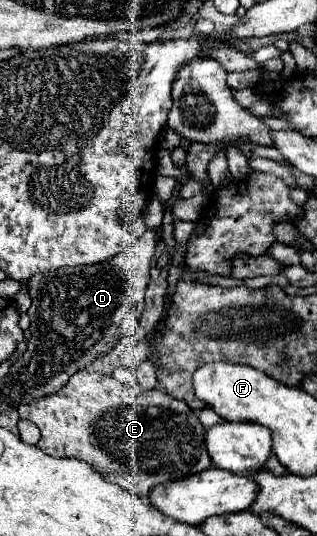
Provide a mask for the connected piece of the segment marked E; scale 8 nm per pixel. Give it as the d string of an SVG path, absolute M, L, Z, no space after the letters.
M83 369L83 371L77 371L77 375L73 375L73 377L69 379L69 383L65 383L65 387L61 387L57 393L47 395L47 397L41 397L41 399L35 399L33 403L21 405L21 407L19 407L19 417L21 417L21 419L29 419L29 421L33 421L33 423L39 427L41 439L39 439L37 447L39 447L41 451L45 451L45 453L51 455L51 457L75 457L75 459L85 459L87 463L93 463L95 471L101 473L107 481L117 483L119 487L127 489L129 493L133 493L133 495L137 495L137 497L147 497L149 491L151 491L155 485L159 485L159 483L185 479L185 477L189 477L189 475L195 475L195 473L205 471L205 469L211 467L209 453L205 451L205 427L201 425L199 417L195 415L195 411L193 411L185 401L175 399L175 397L167 395L167 393L161 391L161 389L145 391L145 389L139 387L139 385L133 387L133 385L127 385L127 383L119 383L119 381L115 381L111 375L105 375L105 373L95 373L95 371L85 371L85 369Z

